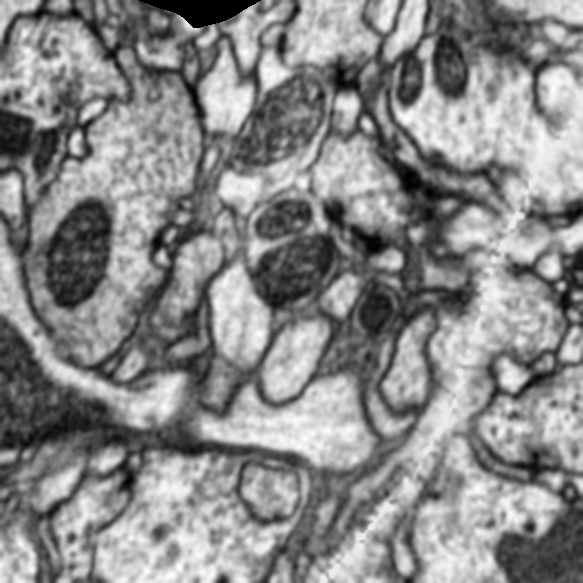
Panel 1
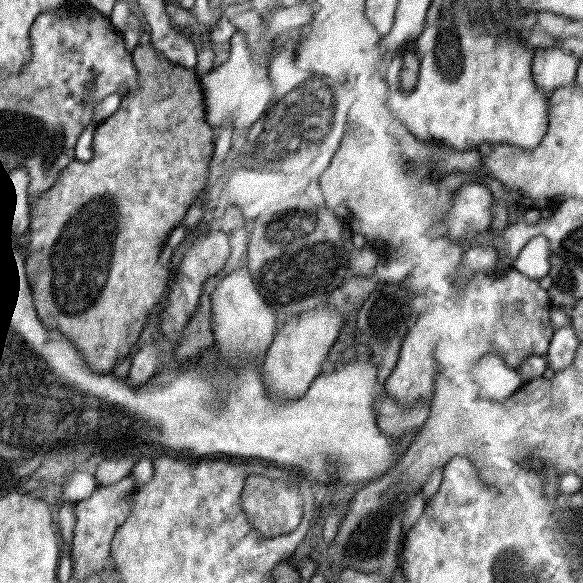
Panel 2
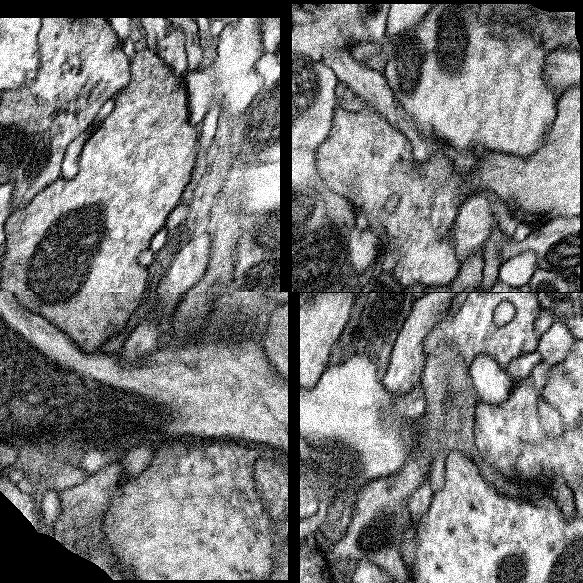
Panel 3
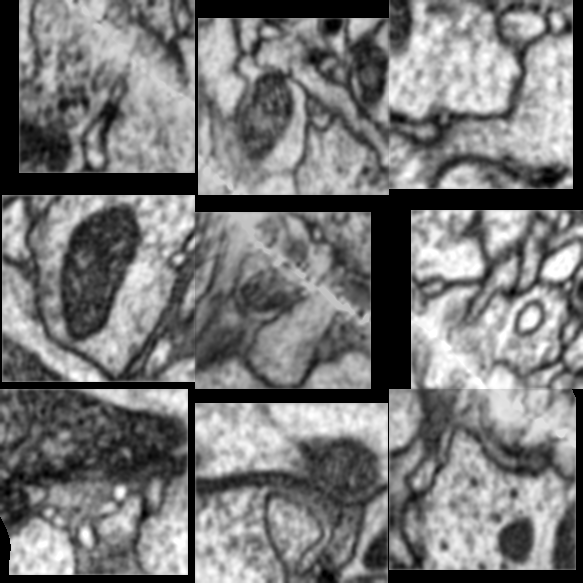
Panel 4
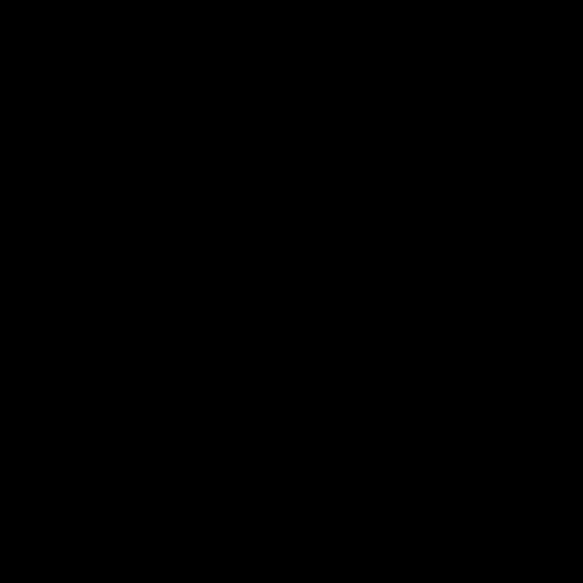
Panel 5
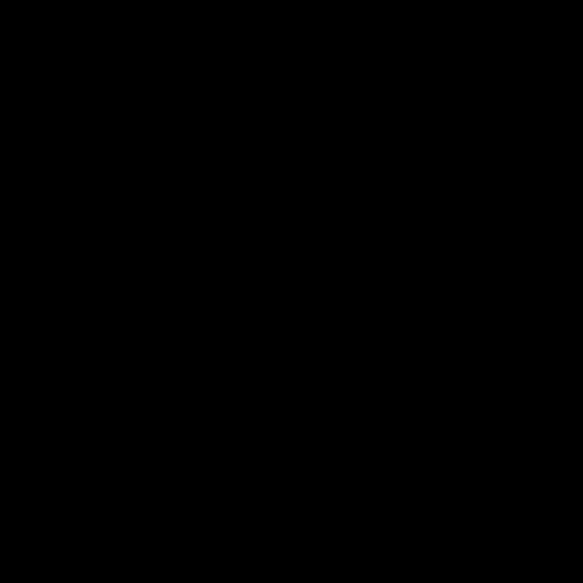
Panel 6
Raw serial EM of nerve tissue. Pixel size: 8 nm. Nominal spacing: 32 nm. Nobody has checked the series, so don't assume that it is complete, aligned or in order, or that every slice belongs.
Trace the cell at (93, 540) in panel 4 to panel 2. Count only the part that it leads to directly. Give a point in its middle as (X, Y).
(67, 514)

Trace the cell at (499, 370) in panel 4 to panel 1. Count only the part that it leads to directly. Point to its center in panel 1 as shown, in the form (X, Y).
(512, 377)

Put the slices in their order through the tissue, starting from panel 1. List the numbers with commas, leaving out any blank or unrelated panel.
1, 2, 3, 4

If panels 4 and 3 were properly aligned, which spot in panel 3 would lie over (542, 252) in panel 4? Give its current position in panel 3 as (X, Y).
(500, 259)

